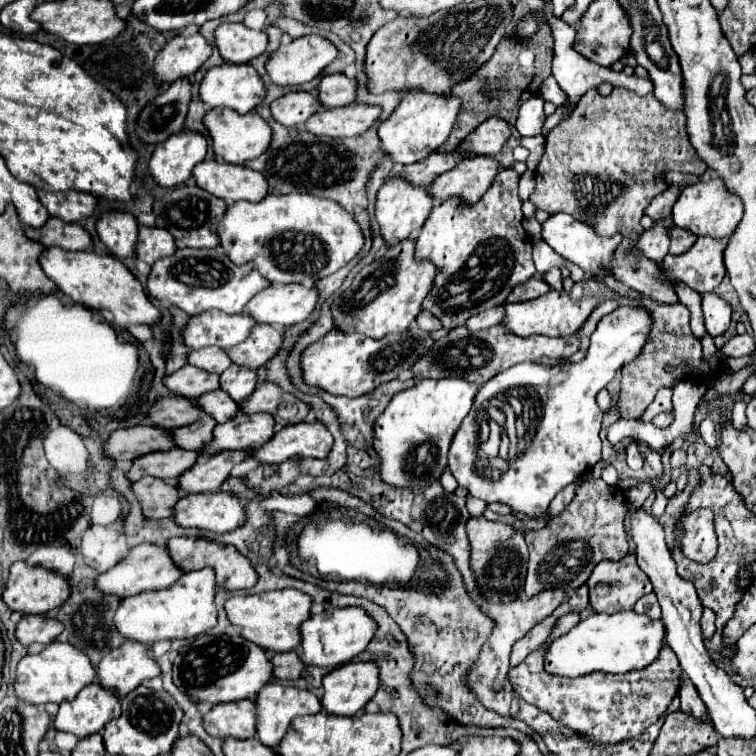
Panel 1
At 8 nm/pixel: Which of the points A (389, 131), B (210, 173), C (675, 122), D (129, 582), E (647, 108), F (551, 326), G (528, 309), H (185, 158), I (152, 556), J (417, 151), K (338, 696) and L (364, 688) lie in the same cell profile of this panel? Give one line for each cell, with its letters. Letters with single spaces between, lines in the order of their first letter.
A J
B
C E
D I
F G
H
K L

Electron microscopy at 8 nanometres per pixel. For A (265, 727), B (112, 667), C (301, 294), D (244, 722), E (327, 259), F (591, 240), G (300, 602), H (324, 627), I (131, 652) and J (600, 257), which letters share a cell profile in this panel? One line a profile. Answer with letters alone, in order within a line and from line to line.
A
B I
C
D
E
F J
G
H

